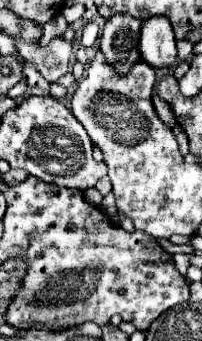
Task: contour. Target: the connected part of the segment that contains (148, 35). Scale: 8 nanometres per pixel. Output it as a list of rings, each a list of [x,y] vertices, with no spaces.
[[[152,16],[152,20],[144,22],[138,48],[142,60],[152,68],[166,68],[176,64],[176,38],[166,16]]]

